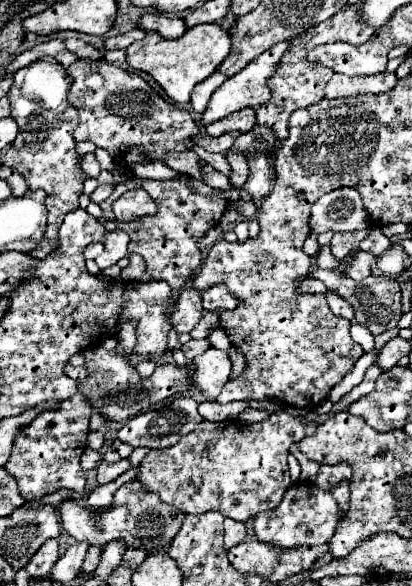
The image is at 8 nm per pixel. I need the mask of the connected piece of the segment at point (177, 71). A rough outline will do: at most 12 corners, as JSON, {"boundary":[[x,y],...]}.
{"boundary":[[198,24],[126,48],[178,104],[228,56],[230,34]]}

